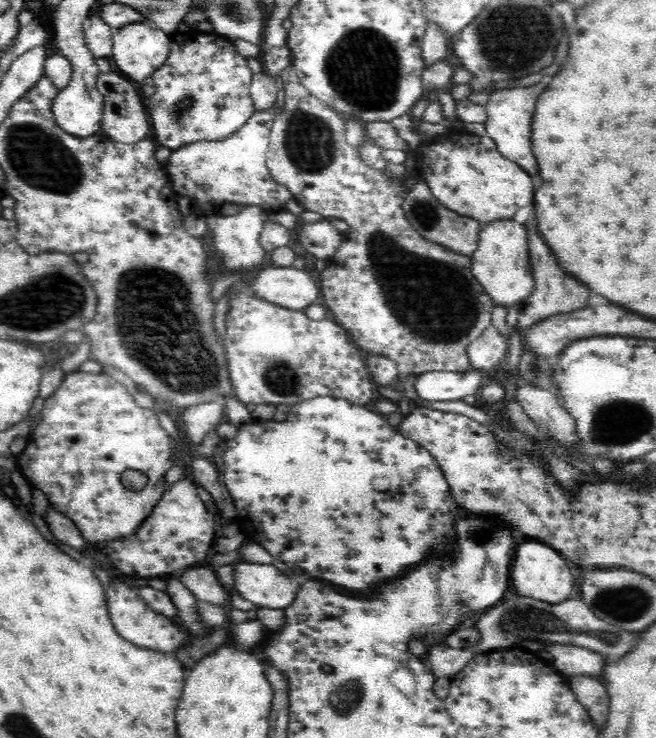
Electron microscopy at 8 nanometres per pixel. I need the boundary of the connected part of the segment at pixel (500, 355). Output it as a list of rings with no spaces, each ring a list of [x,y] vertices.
[[[488,326],[483,334],[468,346],[470,368],[490,370],[497,364],[502,364],[508,349],[507,341],[496,327]]]

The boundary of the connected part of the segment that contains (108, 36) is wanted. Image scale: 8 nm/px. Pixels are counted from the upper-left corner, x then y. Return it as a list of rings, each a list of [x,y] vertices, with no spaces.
[[[96,10],[90,12],[84,19],[83,29],[86,43],[94,57],[108,60],[110,57],[112,58],[112,36],[115,30],[100,18]]]

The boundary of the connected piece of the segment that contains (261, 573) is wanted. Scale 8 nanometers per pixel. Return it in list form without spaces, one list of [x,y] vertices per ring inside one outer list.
[[[240,562],[236,568],[233,569],[232,584],[236,584],[238,595],[242,595],[242,597],[250,603],[258,604],[258,606],[266,606],[266,608],[283,609],[292,604],[292,600],[296,598],[296,592],[300,590],[301,584],[296,582],[296,580],[298,580],[298,577],[296,579],[292,579],[286,576],[286,574],[283,574],[278,568],[274,567],[272,563],[258,564]]]

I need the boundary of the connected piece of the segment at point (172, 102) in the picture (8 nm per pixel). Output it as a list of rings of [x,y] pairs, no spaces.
[[[196,27],[184,31],[174,30],[169,34],[170,54],[154,74],[148,79],[135,82],[136,90],[141,94],[142,102],[150,108],[150,120],[154,124],[154,134],[160,146],[171,150],[200,141],[225,139],[238,132],[255,111],[250,96],[251,82],[255,73],[248,67],[246,58],[241,56],[234,42],[215,31],[201,32]]]

